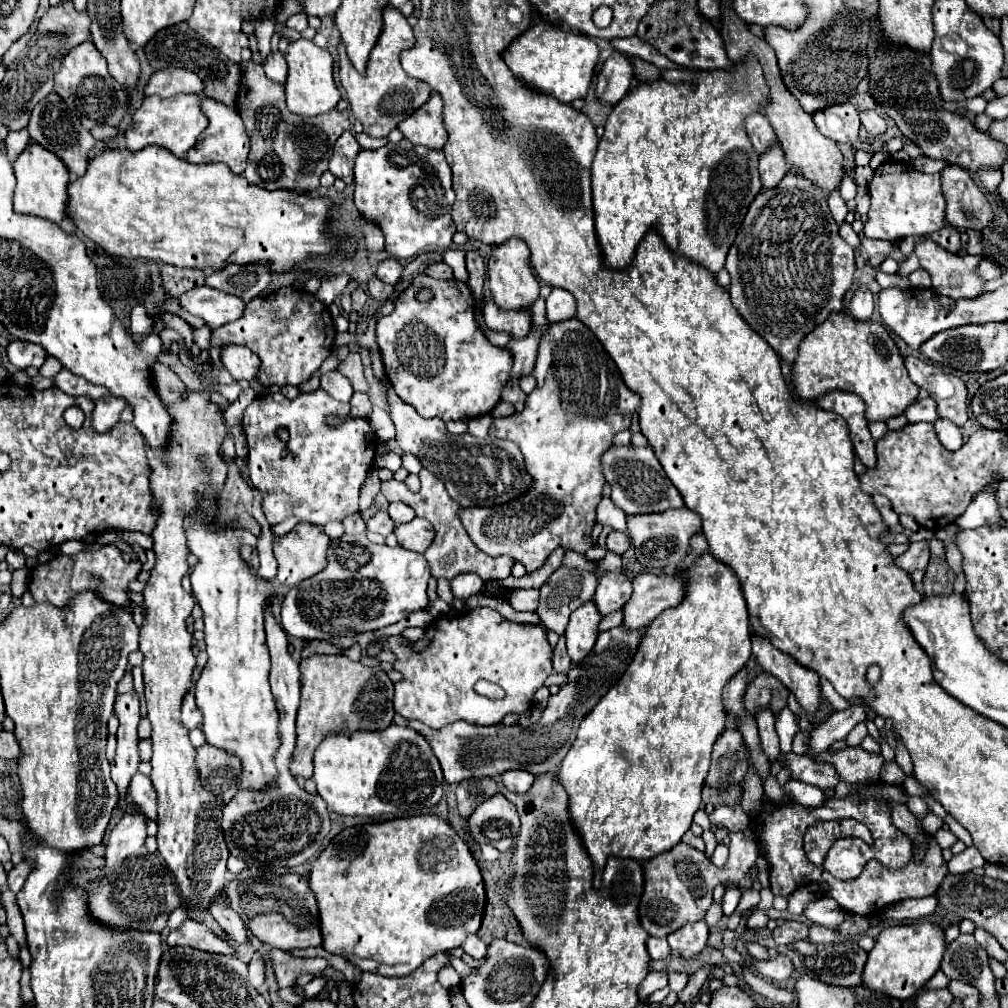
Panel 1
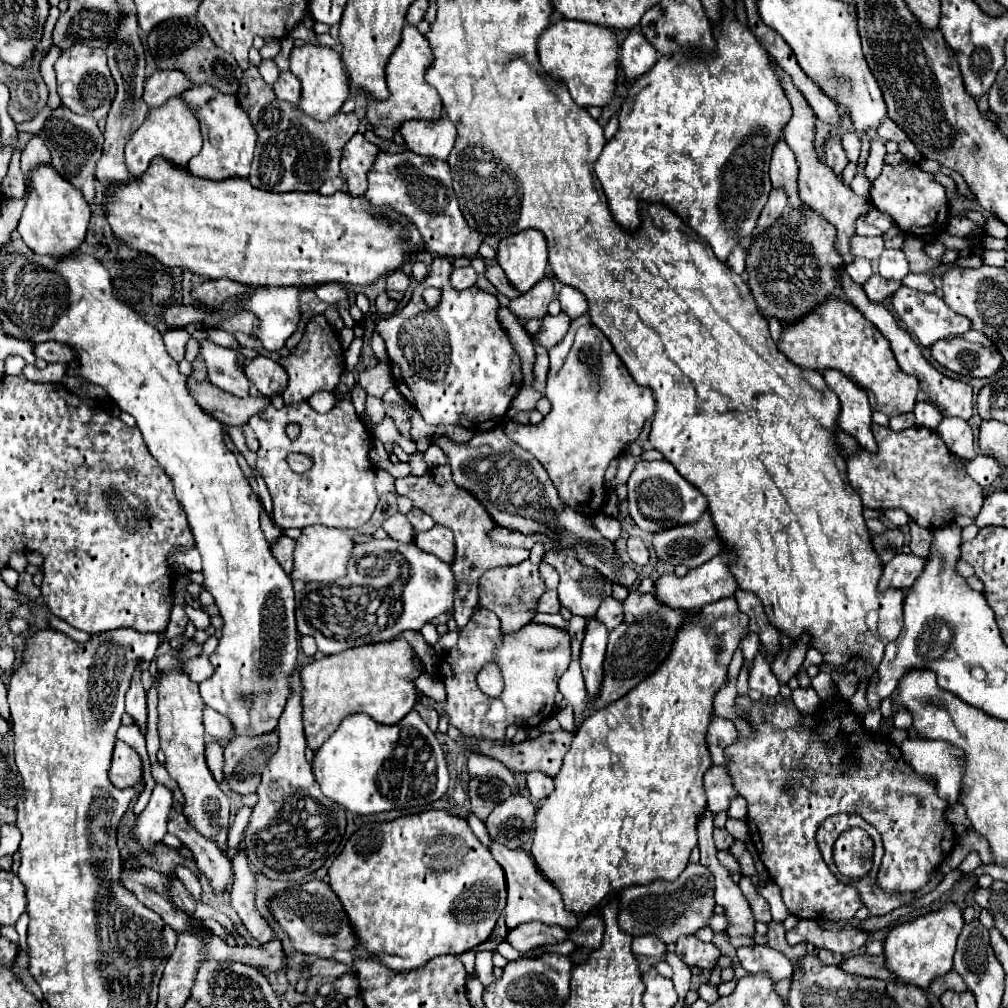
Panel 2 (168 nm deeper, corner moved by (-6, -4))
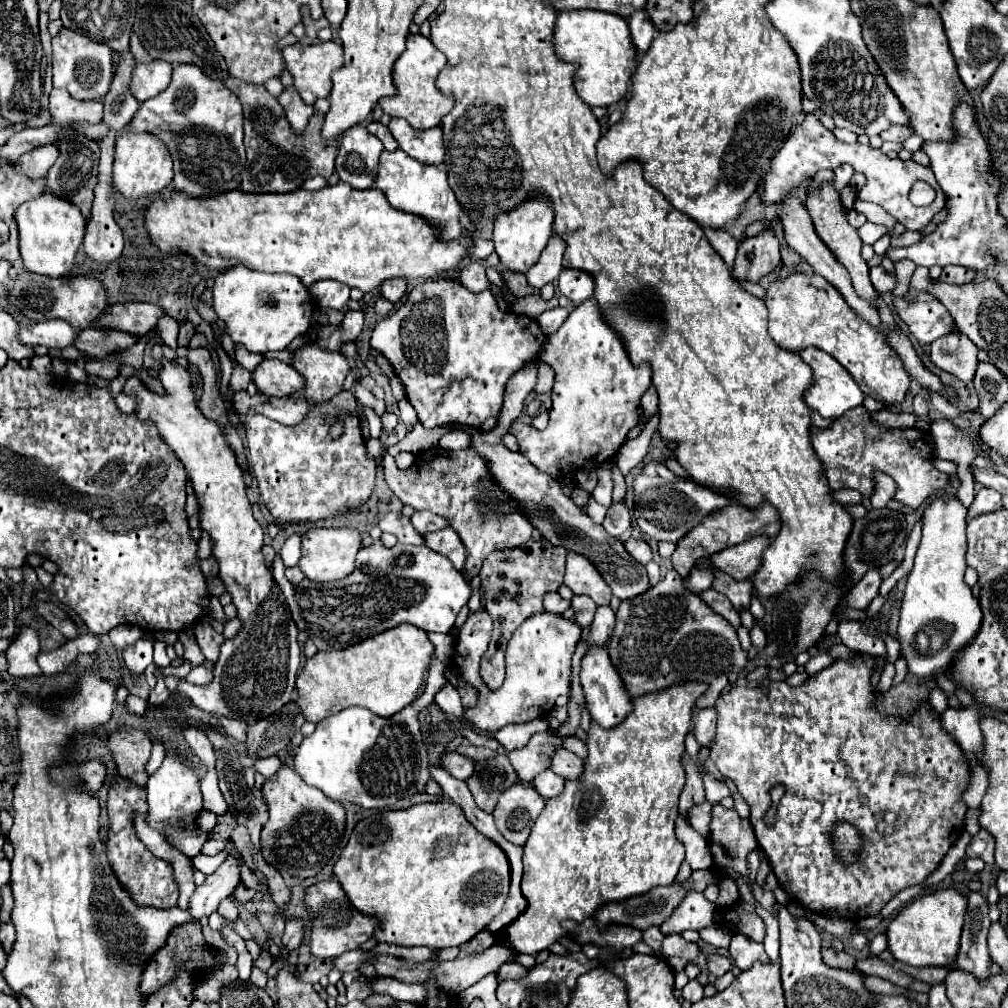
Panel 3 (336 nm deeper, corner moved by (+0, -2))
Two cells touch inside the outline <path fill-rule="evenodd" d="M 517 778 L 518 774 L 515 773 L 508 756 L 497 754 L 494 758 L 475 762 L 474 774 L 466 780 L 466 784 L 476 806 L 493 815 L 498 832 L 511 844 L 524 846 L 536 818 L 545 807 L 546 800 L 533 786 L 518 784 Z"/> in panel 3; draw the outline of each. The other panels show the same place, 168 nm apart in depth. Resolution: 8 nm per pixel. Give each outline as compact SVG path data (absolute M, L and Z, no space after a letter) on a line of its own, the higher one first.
M497 754L494 758L475 762L474 774L466 780L476 806L493 813L501 793L517 783L518 774L508 756Z
M516 783L501 793L491 815L498 832L507 841L524 846L545 803L546 800L533 786Z

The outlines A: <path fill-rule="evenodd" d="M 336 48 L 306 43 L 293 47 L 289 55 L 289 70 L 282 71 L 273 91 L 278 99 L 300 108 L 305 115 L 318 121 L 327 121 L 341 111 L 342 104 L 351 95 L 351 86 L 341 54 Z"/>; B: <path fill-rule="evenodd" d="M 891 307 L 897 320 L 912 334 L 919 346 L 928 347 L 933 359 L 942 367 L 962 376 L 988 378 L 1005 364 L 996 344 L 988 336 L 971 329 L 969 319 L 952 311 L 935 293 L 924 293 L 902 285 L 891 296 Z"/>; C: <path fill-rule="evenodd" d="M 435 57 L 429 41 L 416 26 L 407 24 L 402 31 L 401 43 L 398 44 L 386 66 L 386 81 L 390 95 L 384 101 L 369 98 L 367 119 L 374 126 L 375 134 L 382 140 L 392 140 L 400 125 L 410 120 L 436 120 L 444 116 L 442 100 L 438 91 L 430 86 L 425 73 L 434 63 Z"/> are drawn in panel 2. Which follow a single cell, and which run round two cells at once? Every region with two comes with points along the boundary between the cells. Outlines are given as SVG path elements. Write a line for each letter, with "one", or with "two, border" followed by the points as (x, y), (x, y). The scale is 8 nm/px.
A: two, border (289, 69), (300, 84), (298, 107)
B: two, border (970, 327), (961, 335), (939, 338), (929, 348)
C: one

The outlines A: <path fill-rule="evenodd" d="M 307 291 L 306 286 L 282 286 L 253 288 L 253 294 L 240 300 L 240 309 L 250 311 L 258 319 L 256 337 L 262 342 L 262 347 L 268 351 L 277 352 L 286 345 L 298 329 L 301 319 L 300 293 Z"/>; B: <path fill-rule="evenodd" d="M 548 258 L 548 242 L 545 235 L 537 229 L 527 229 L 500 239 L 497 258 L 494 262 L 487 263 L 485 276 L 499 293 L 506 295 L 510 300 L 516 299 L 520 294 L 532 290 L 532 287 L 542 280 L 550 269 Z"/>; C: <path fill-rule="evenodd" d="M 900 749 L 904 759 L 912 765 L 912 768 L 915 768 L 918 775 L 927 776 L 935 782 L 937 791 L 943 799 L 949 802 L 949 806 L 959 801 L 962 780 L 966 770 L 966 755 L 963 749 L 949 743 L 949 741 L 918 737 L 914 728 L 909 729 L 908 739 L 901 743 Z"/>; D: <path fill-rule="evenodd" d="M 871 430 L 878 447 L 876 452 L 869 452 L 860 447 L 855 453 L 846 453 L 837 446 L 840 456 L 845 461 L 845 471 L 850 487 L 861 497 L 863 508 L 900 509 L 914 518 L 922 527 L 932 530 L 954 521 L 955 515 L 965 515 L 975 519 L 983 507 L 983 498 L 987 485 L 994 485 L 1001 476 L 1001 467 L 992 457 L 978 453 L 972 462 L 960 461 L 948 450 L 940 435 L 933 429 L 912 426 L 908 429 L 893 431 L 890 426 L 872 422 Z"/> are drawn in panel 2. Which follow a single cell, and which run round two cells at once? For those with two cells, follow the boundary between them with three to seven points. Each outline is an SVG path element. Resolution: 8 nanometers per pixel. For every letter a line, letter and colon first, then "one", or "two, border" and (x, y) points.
A: one
B: two, border (494, 261), (503, 271), (508, 281), (520, 293)
C: one
D: two, border (963, 463), (963, 470), (985, 489)

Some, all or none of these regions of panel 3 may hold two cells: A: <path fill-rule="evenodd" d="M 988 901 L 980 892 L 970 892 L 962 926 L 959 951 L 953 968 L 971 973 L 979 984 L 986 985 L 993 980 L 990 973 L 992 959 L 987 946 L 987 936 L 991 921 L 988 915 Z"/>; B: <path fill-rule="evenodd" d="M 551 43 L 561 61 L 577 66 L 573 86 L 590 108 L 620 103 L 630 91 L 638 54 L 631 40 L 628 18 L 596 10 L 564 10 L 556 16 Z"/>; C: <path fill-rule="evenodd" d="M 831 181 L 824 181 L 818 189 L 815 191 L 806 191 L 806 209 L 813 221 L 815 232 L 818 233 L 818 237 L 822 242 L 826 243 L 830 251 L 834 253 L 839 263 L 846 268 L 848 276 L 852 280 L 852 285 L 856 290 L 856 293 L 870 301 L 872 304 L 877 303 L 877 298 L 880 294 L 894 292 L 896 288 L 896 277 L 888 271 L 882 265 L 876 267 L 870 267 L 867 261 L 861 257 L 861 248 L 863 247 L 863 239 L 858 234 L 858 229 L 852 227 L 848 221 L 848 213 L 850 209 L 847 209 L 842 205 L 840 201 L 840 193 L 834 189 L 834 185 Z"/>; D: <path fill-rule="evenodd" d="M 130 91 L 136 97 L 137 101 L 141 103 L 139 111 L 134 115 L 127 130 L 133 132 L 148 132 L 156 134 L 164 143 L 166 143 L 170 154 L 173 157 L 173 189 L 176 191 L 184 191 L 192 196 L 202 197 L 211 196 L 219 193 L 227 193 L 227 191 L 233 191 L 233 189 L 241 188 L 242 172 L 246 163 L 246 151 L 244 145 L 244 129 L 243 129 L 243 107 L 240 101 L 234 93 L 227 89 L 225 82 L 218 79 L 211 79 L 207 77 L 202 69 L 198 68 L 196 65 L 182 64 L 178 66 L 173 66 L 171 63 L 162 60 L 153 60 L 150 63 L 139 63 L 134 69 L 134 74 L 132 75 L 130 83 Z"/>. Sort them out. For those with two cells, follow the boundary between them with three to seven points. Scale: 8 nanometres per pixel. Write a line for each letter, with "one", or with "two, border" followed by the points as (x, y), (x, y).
A: one
B: one
C: two, border (869, 268), (868, 276), (870, 282), (879, 294)
D: two, border (173, 66), (169, 83), (141, 104)

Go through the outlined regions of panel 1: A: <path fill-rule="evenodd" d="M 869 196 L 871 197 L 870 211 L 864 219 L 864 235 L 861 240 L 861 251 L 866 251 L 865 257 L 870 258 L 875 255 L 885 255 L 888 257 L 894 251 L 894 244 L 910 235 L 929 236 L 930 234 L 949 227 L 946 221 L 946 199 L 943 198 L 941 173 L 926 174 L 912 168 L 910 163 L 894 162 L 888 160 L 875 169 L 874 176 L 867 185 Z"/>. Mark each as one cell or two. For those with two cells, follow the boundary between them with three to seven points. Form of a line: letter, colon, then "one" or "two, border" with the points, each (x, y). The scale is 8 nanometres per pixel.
A: two, border (865, 237), (882, 239), (892, 243)

